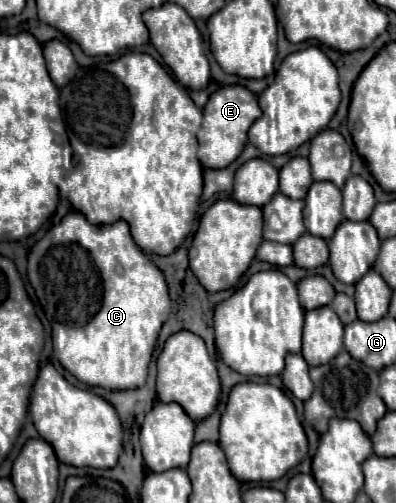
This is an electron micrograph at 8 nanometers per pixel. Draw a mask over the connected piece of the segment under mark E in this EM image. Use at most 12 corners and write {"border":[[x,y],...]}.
{"border":[[244,86],[208,98],[198,132],[204,168],[232,164],[262,110]]}

